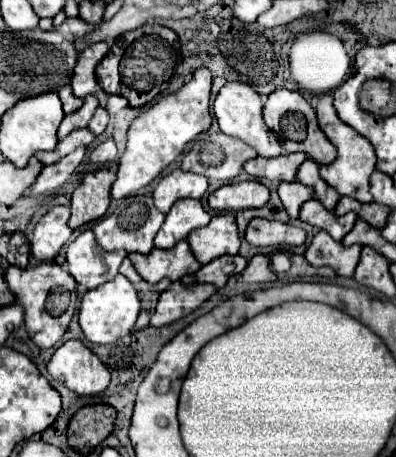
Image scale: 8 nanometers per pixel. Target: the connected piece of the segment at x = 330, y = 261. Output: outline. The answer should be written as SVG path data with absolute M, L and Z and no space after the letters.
M318 232L312 238L312 244L308 246L304 258L312 266L330 266L336 270L338 276L352 278L354 268L360 260L360 250L362 250L360 244L344 246L344 244L332 240L332 236L328 236L328 232Z

